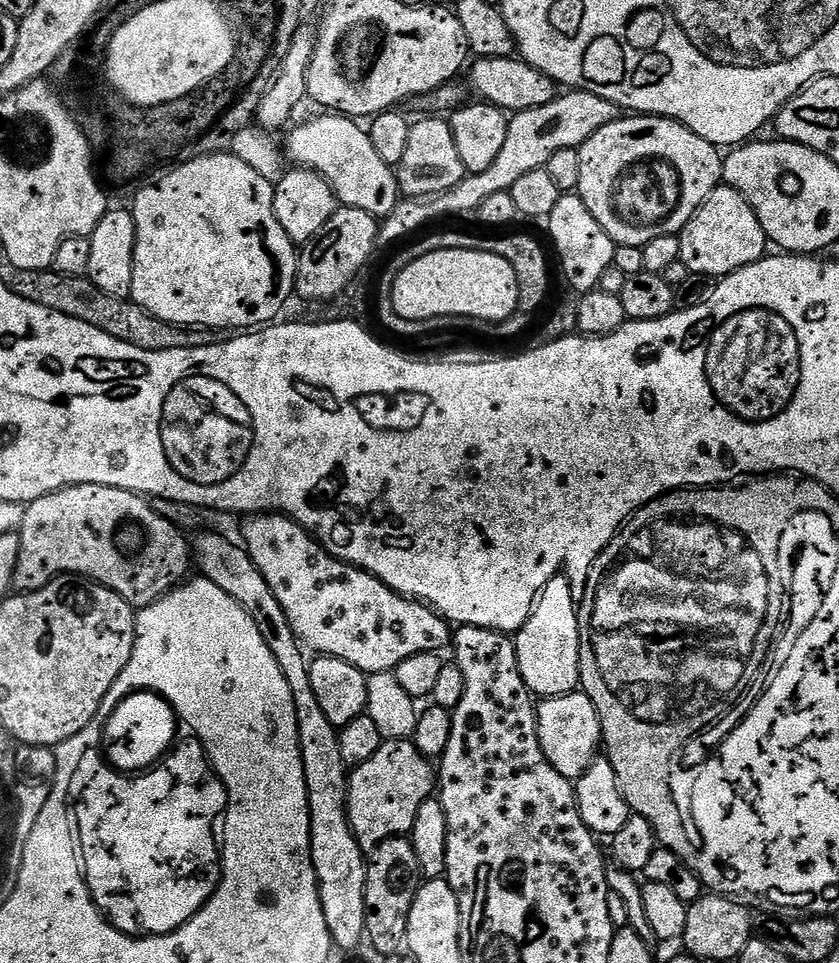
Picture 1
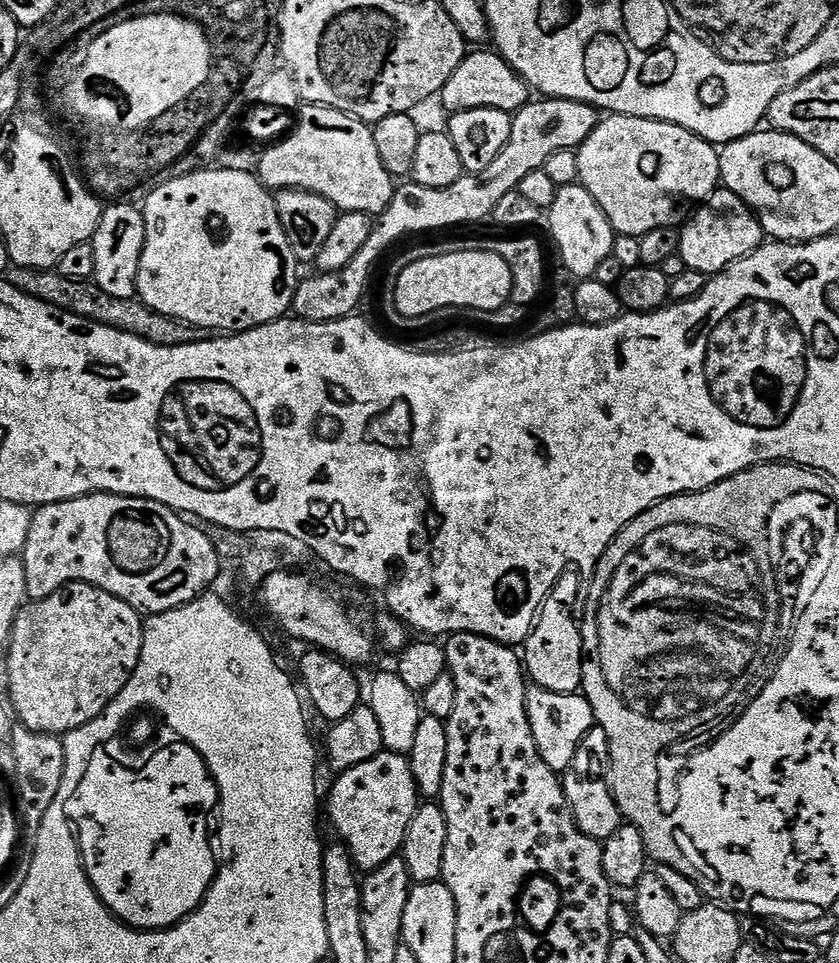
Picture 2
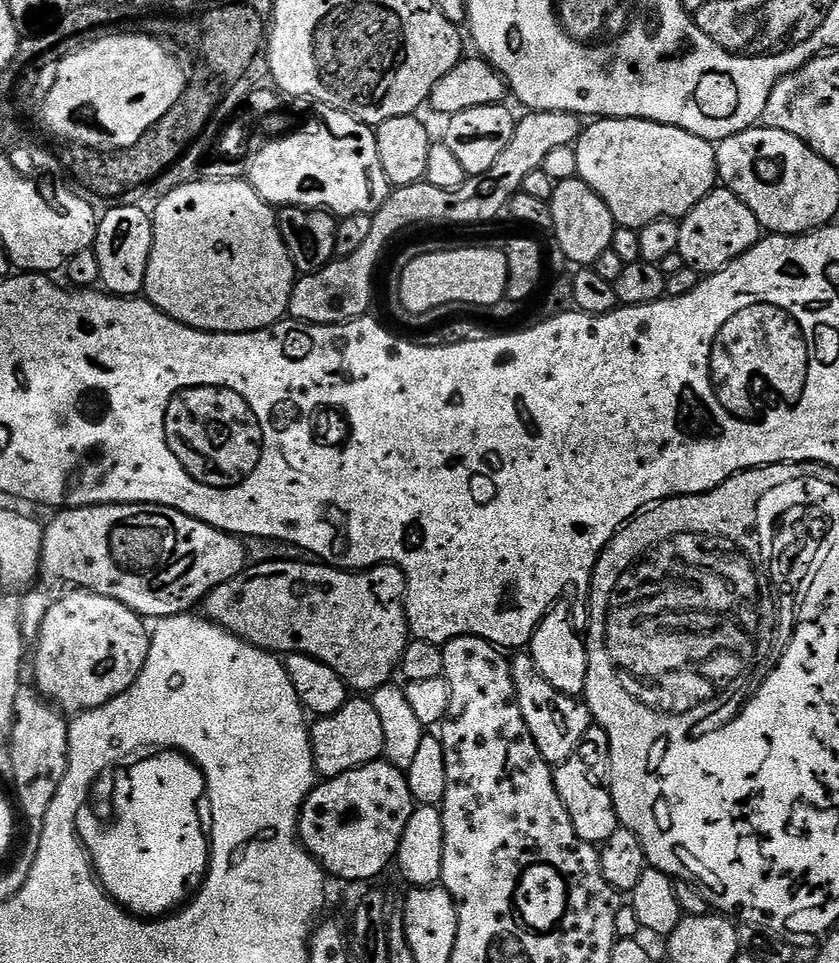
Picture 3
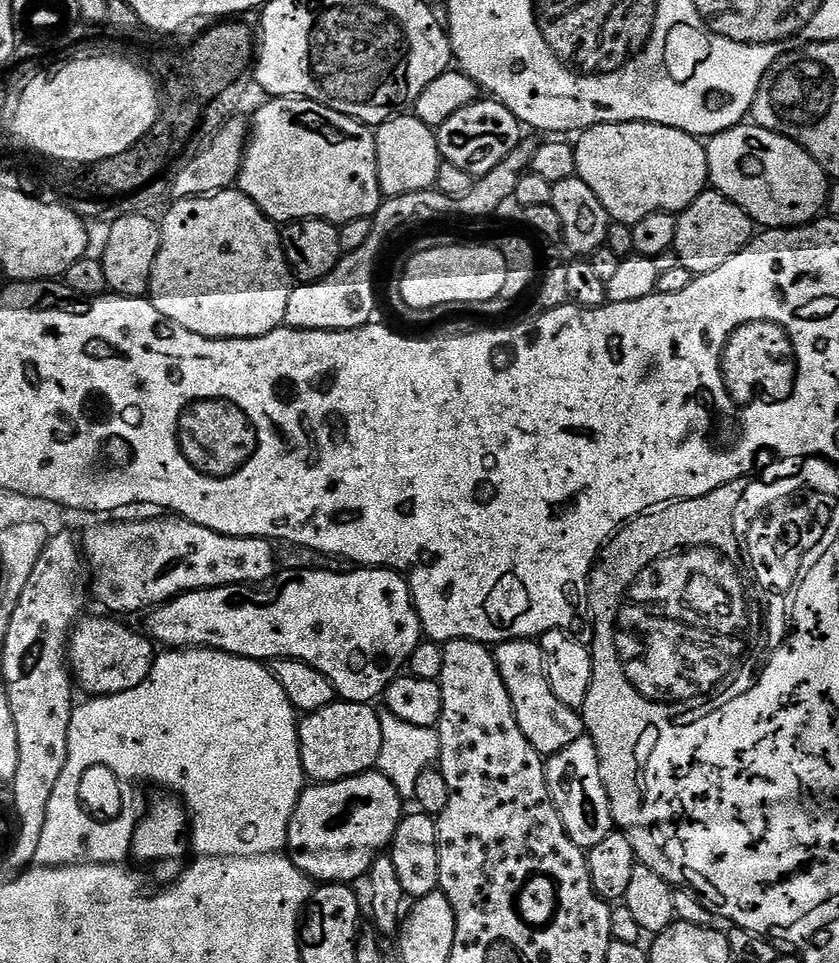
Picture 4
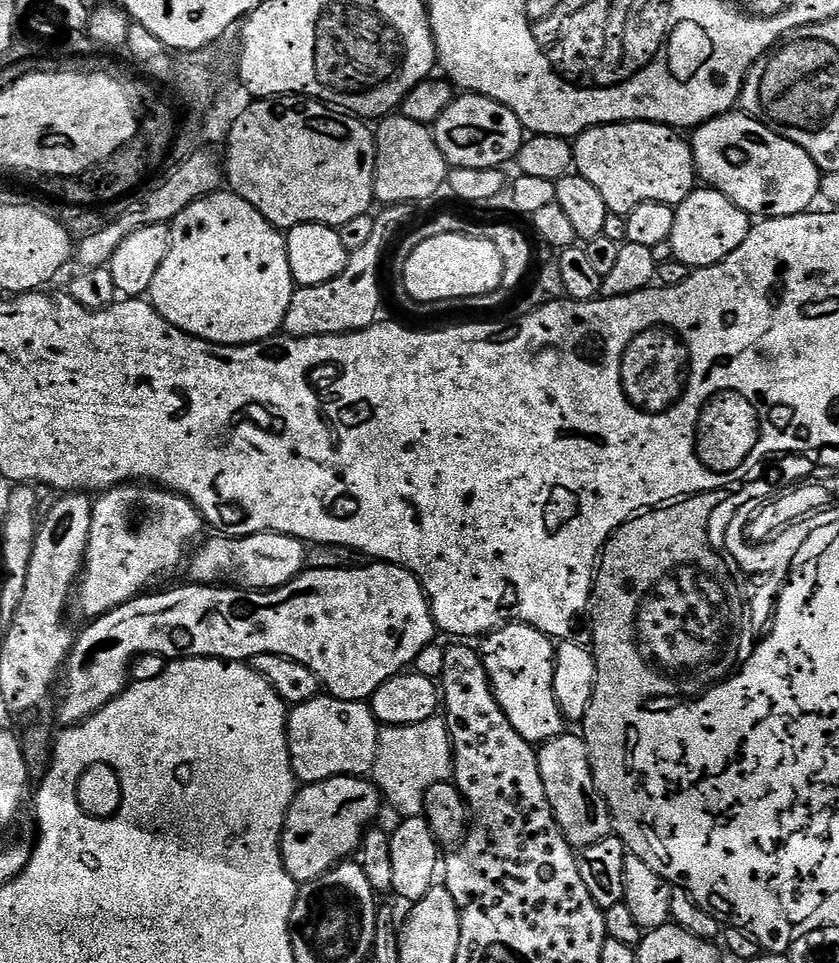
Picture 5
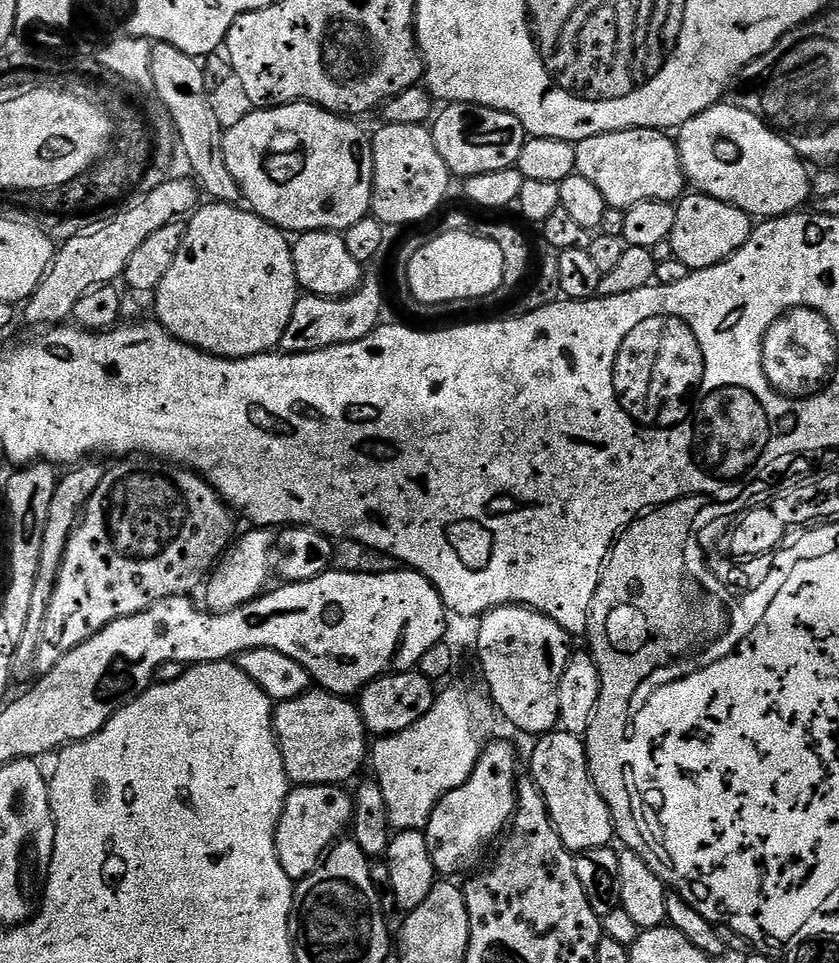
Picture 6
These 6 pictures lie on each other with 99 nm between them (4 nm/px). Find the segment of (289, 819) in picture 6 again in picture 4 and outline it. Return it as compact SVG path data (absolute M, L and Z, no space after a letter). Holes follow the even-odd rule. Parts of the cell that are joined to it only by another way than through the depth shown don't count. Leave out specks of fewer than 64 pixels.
M378 770L363 772L333 784L317 784L305 787L298 806L290 818L288 827L288 854L294 866L308 875L313 882L351 885L352 880L367 877L370 866L391 845L400 821L405 815L405 801L398 794L394 782Z

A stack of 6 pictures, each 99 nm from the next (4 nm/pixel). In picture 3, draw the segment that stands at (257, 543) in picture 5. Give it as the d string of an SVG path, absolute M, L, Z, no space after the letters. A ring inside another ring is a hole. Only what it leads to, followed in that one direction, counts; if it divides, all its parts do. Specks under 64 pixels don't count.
M99 504L93 508L66 508L55 513L52 521L43 525L44 537L42 538L41 562L39 579L48 584L66 585L72 590L87 590L94 594L102 594L106 598L114 598L122 602L130 610L134 610L139 616L145 618L163 618L165 616L179 616L193 611L192 608L201 603L205 596L209 596L215 588L230 582L239 572L246 567L246 544L239 536L230 532L223 532L206 522L202 522L193 516L182 514L170 506L161 504Z

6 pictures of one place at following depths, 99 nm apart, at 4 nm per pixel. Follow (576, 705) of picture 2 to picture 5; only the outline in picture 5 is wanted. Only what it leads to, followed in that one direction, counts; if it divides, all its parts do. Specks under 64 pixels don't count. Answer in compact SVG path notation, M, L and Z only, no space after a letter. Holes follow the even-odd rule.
M509 622L483 637L478 651L492 683L498 706L510 718L510 726L533 746L543 746L555 736L565 735L566 721L554 694L556 644L551 636L534 630L529 624Z

